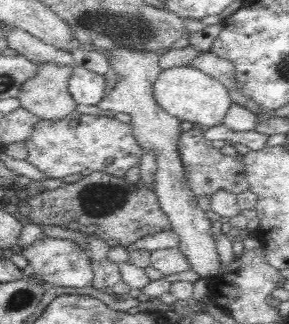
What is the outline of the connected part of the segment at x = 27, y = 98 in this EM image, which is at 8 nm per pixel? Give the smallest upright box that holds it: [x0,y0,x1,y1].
[18,63,75,121]

